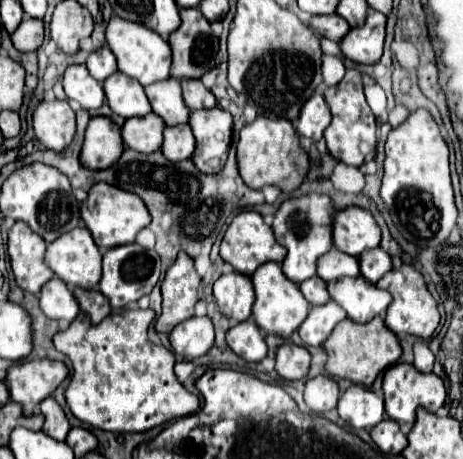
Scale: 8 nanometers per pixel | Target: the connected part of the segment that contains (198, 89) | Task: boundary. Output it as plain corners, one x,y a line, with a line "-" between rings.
184,79
184,81
182,81
182,93
184,93
184,101
186,101
186,105
188,105
190,111
216,107
214,95
202,85
202,81

